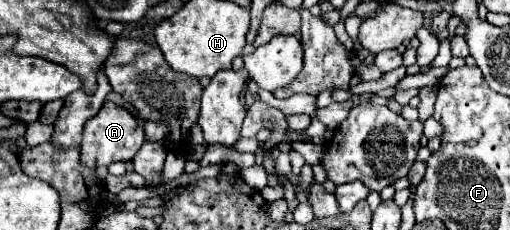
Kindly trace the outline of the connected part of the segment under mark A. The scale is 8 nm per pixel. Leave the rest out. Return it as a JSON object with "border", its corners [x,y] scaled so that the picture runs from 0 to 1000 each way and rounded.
{"border":[[[210,439],[198,483],[167,535],[163,622],[159,622],[159,709],[171,726],[210,726],[225,700],[253,700],[280,630],[284,587],[276,535],[257,500],[245,457]]]}

